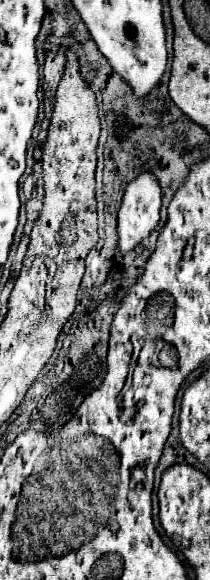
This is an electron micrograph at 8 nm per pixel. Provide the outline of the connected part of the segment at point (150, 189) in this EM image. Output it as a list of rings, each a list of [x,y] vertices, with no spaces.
[[[141,173],[133,179],[123,195],[123,203],[117,219],[117,251],[121,255],[131,253],[151,231],[159,225],[161,187],[151,173]]]

